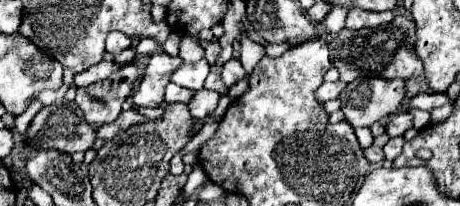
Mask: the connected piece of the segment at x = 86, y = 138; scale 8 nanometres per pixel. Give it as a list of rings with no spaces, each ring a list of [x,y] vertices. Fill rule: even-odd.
[[[63,101],[63,103],[53,103],[43,107],[33,123],[29,125],[27,133],[25,133],[25,141],[23,149],[21,149],[21,157],[25,159],[29,149],[59,149],[65,153],[77,153],[77,151],[87,151],[93,143],[95,143],[95,127],[87,125],[81,109],[73,103],[73,101]]]

